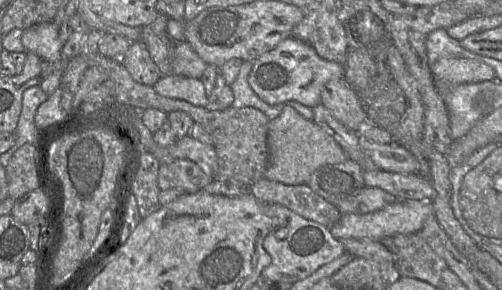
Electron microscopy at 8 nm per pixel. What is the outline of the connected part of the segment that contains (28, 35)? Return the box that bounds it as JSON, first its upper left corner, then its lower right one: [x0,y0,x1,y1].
[21,21,64,63]

